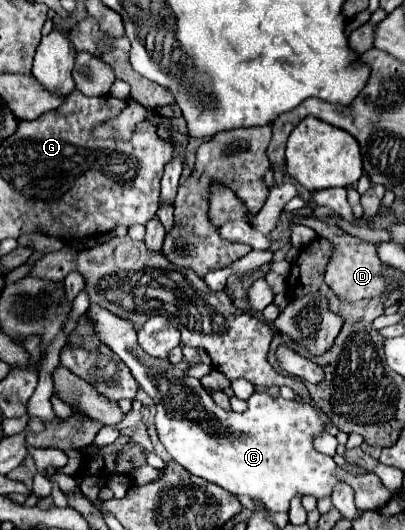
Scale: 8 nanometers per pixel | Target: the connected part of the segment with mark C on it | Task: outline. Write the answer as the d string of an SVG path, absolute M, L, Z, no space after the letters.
M90 306L88 312L94 320L96 334L124 360L140 388L154 398L160 442L190 474L218 484L234 496L258 498L272 512L288 512L294 496L314 496L316 500L328 498L336 484L342 482L336 476L338 464L334 458L314 448L314 438L326 432L326 424L312 404L300 398L286 400L282 396L270 396L268 392L254 392L248 398L246 412L224 410L214 404L200 380L184 376L180 366L144 354L138 348L134 324L100 306Z

